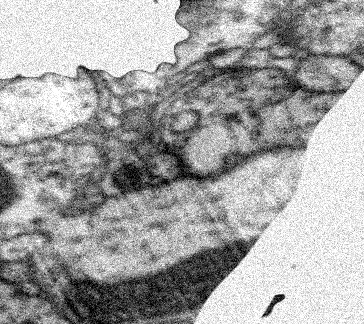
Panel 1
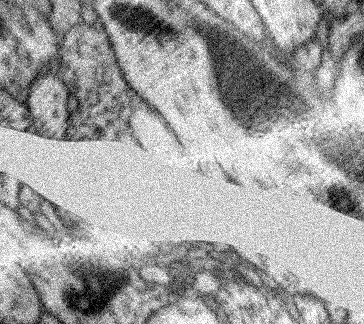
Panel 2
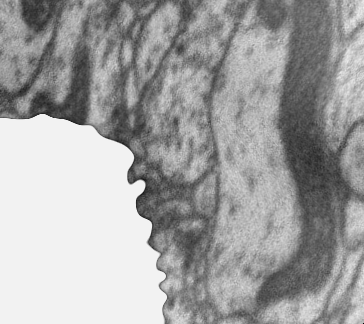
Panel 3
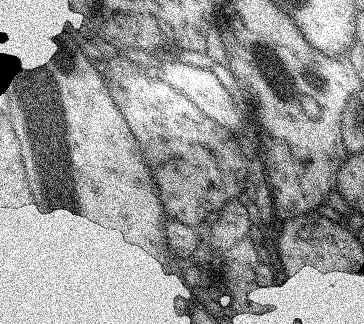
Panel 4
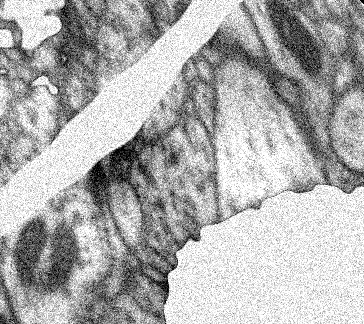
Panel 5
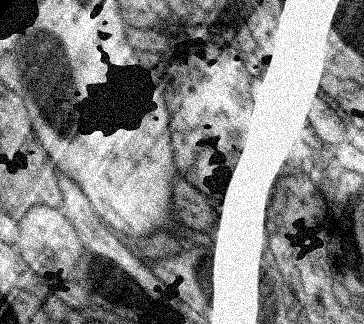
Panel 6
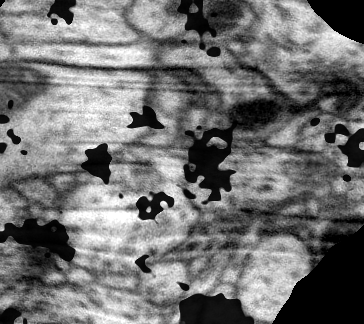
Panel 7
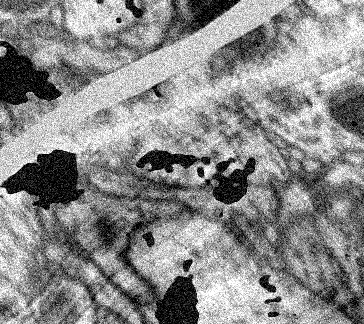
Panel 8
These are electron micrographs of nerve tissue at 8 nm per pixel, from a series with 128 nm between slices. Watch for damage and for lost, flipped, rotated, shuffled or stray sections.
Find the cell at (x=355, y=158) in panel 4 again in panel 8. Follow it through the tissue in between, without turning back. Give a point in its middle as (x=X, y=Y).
(x=157, y=13)

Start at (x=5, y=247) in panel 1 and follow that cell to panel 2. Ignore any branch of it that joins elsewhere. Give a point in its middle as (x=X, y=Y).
(x=314, y=315)

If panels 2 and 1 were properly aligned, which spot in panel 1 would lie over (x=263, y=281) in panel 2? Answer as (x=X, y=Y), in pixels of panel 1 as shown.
(x=77, y=204)

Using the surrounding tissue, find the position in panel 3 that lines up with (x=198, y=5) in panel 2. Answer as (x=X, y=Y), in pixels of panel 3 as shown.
(x=320, y=76)

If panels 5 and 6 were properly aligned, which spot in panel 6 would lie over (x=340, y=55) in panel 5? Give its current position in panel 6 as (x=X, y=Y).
(x=85, y=298)

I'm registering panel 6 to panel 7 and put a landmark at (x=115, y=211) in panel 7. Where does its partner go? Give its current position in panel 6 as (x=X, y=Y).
(x=214, y=97)

